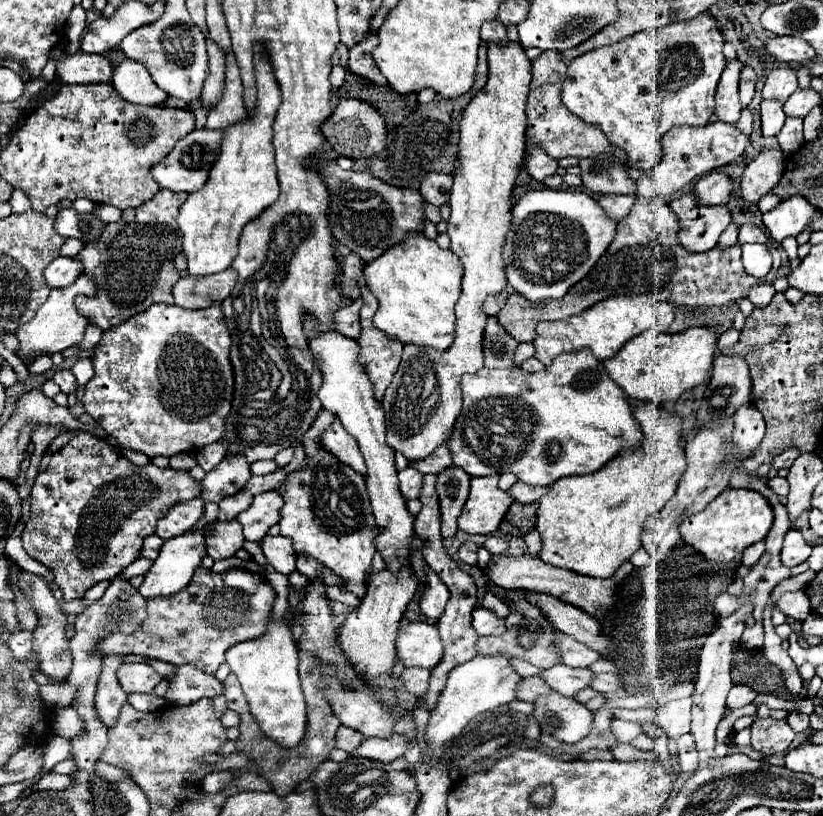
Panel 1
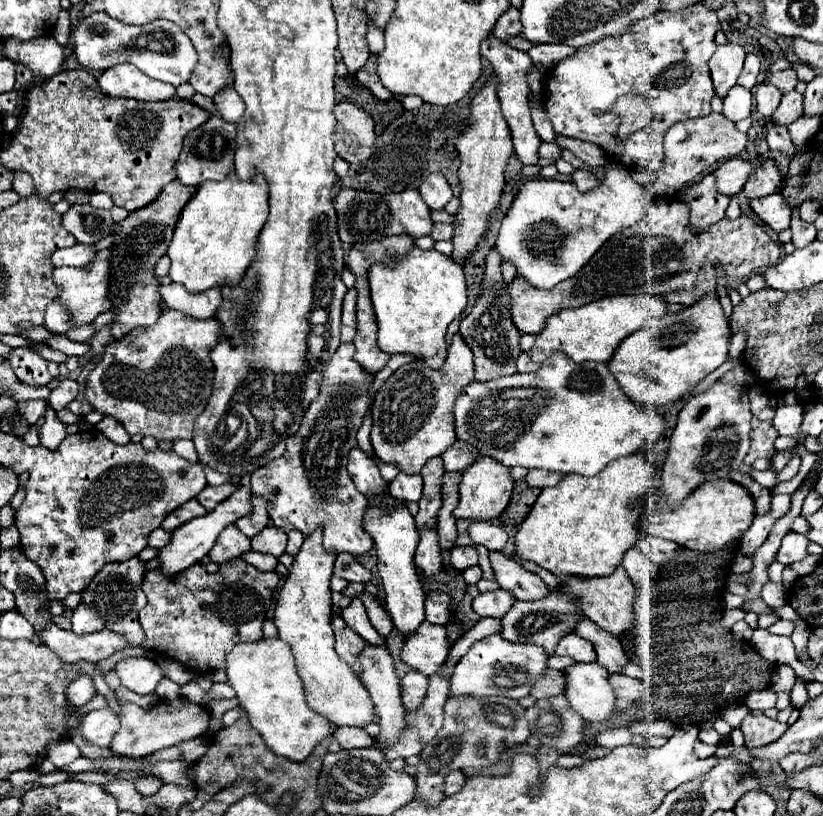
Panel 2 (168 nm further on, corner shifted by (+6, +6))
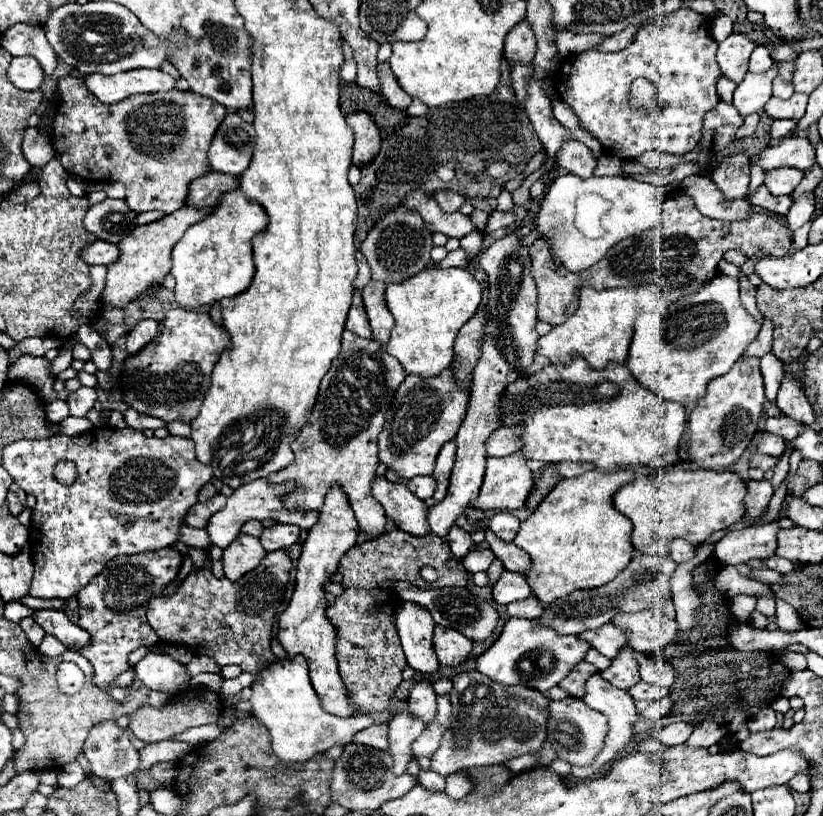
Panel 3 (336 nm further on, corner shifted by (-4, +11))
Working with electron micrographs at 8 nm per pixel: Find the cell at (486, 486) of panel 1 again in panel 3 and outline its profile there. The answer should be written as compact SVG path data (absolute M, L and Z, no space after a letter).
M522 452L504 458L488 458L480 496L474 508L480 510L516 510L522 508L532 488L532 472Z

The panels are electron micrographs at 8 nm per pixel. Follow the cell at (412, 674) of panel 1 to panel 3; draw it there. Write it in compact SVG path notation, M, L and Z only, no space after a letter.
M416 680L414 688L408 698L408 708L414 716L422 718L424 722L430 722L436 714L436 694L432 688L432 682L428 680Z

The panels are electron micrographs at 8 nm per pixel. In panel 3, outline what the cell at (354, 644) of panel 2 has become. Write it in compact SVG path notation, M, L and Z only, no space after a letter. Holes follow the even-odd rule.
M402 530L386 532L378 538L366 540L354 548L350 548L342 560L338 572L342 574L344 594L334 600L328 608L328 618L338 628L338 668L340 676L352 696L352 704L360 714L386 710L390 704L396 686L402 682L402 670L406 666L406 658L402 654L400 638L396 632L394 610L398 606L398 596L392 590L392 580L406 580L416 586L466 586L468 572L462 564L456 568L448 568L446 560L452 558L448 544L444 544L438 536L412 536ZM430 566L438 572L436 582L426 582L420 576L420 570Z

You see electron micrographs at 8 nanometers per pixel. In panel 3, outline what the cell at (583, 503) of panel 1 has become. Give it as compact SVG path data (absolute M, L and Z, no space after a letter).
M620 468L614 472L592 470L578 478L564 478L534 514L520 524L514 544L526 550L532 558L532 568L526 572L526 580L532 594L536 594L542 604L550 604L574 590L608 584L630 564L634 552L630 542L632 522L614 508L614 492L634 478L636 472L632 468Z

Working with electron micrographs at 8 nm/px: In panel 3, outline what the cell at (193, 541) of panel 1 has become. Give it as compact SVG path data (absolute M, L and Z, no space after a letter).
M264 478L262 480L252 480L248 484L242 484L238 490L232 492L232 496L228 496L228 502L226 506L216 512L210 522L206 524L206 532L208 532L208 538L210 538L210 544L212 546L218 546L218 548L226 548L240 532L242 524L248 522L250 518L254 520L266 520L266 518L272 518L276 522L288 522L288 524L298 524L302 530L310 530L316 522L318 522L318 512L286 512L282 508L282 502L280 502L280 496L286 494L290 490L290 486L282 484L282 486L276 486L276 484L268 484Z

